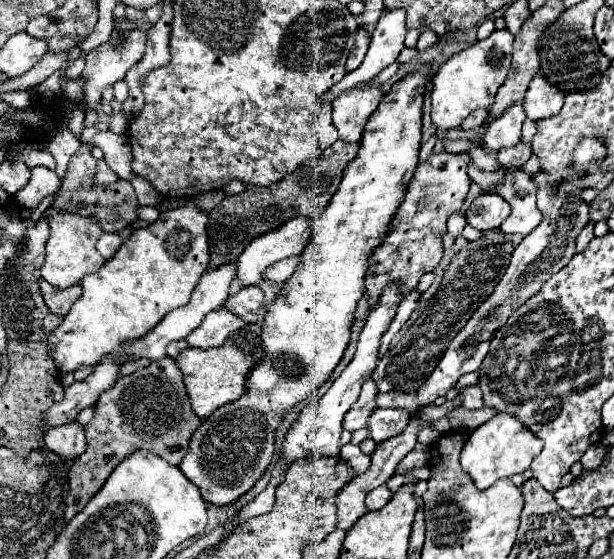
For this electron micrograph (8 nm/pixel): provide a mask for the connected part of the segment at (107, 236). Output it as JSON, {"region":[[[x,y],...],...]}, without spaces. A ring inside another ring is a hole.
{"region":[[[104,233],[104,235],[98,239],[96,249],[98,249],[100,255],[108,261],[108,259],[112,259],[112,255],[118,251],[120,245],[122,245],[122,237],[120,237],[118,233]]]}

